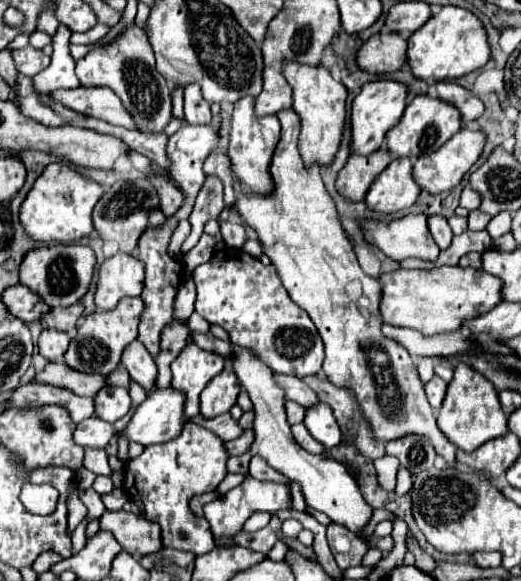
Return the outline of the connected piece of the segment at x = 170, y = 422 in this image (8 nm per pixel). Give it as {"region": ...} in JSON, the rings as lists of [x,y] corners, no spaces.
{"region":[[[173,387],[155,389],[153,393],[149,391],[123,435],[141,445],[155,445],[175,439],[185,425],[183,405],[183,391],[175,391]]]}

